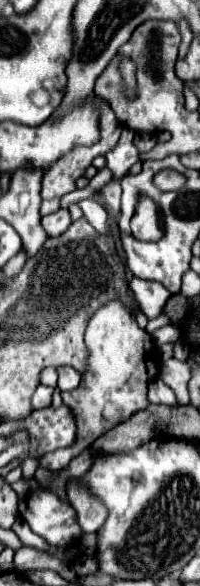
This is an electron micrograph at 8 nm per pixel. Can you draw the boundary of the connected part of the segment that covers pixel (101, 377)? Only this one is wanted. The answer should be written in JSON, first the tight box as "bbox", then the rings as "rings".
{"bbox":[40,299,160,471],"rings":[[[120,299],[102,305],[94,313],[94,317],[88,321],[84,343],[88,349],[88,365],[82,381],[78,389],[62,393],[62,401],[74,411],[74,421],[78,423],[78,439],[70,447],[52,451],[40,459],[40,465],[48,467],[50,471],[64,469],[100,435],[126,421],[132,413],[144,411],[150,405],[148,383],[160,373],[160,357],[152,337],[148,337],[148,333],[138,327],[134,315],[126,311],[126,305]]]}

